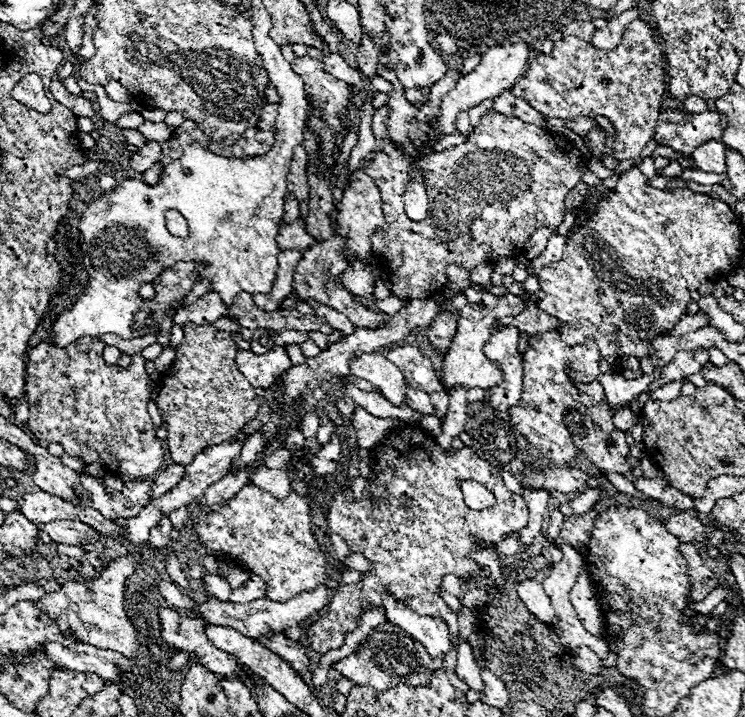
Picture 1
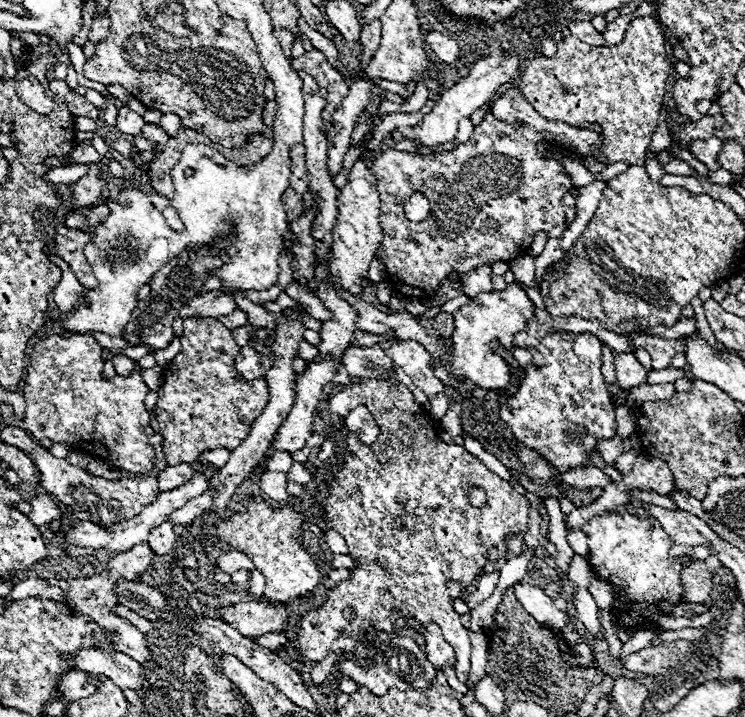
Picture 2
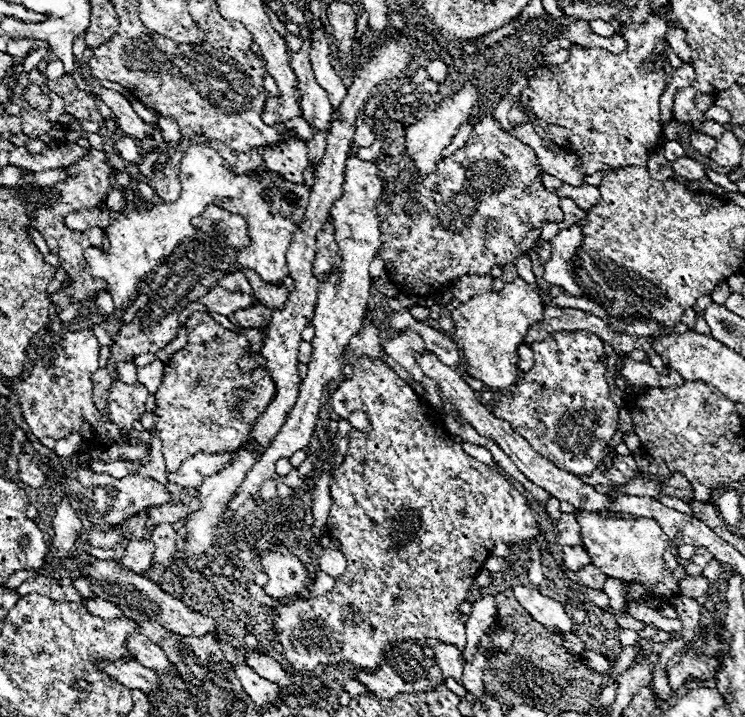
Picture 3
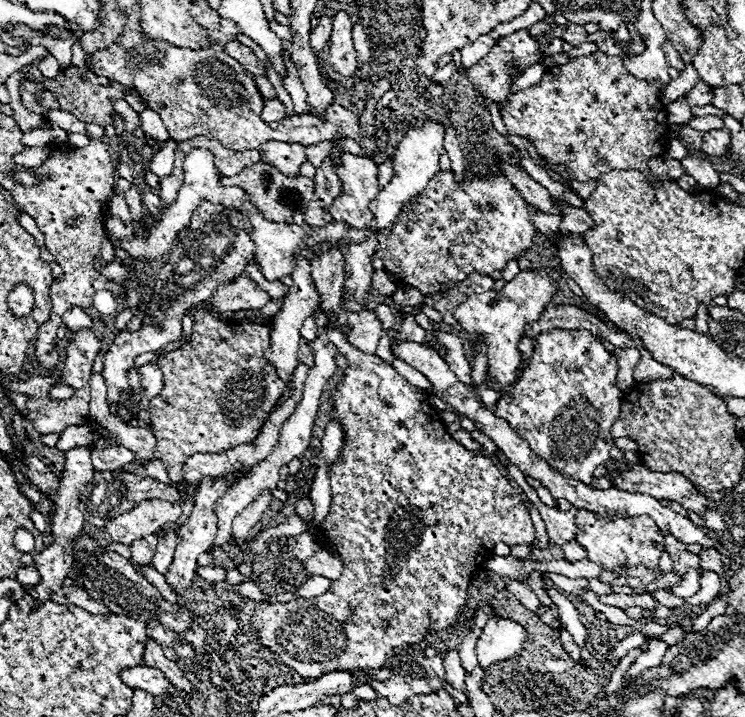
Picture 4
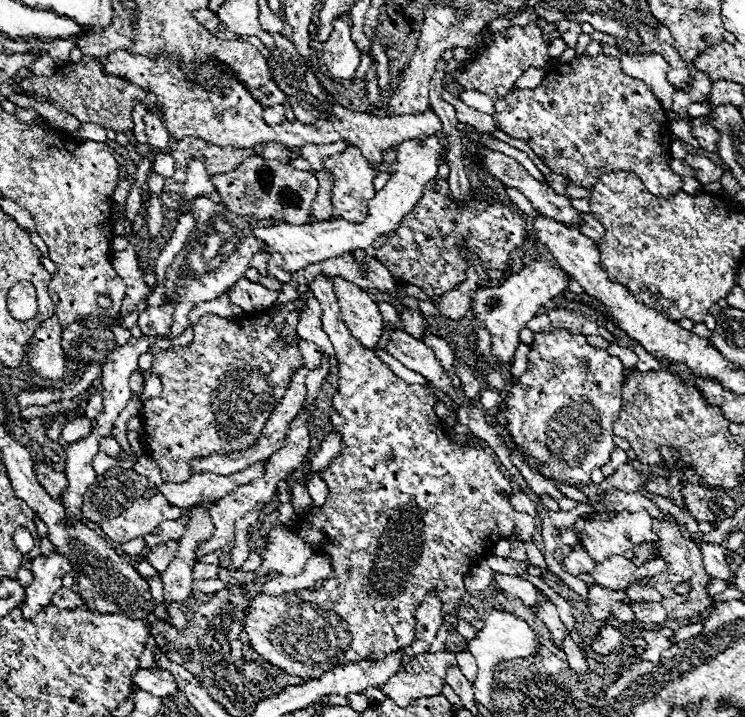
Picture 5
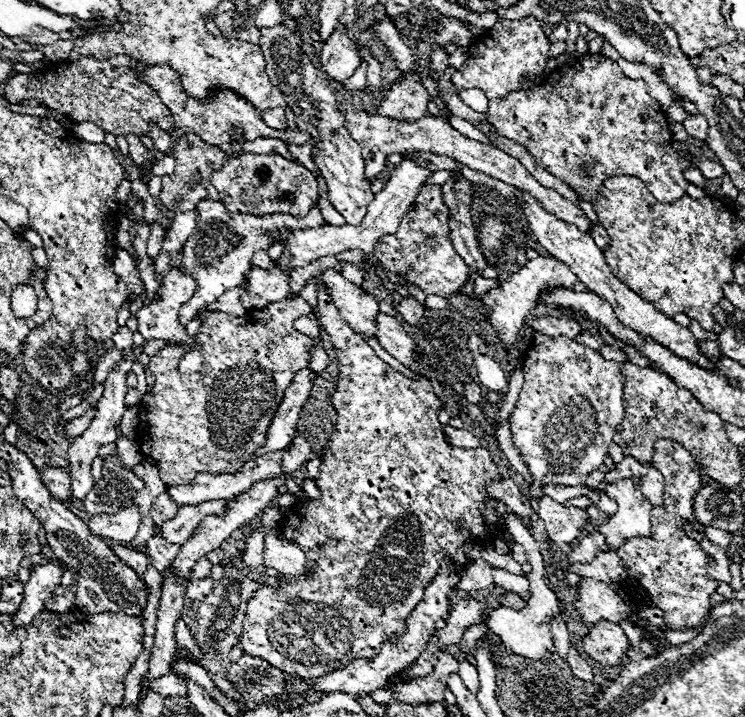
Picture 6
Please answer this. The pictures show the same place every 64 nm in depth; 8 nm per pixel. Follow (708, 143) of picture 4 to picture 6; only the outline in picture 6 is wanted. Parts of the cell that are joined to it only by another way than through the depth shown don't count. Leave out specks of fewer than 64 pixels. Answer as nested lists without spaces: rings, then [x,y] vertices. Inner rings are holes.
[[[688,114],[688,118],[682,122],[686,126],[686,132],[692,136],[692,138],[698,138],[700,142],[706,144],[706,132],[710,130],[706,118],[702,114]]]

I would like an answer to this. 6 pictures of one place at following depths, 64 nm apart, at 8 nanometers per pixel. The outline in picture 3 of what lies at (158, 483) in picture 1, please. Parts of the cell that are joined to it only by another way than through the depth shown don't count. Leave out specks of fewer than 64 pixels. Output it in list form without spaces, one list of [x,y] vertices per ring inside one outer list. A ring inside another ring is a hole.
[[[196,454],[194,458],[182,462],[176,472],[166,472],[166,480],[178,486],[200,486],[202,478],[216,474],[230,462],[230,454]]]

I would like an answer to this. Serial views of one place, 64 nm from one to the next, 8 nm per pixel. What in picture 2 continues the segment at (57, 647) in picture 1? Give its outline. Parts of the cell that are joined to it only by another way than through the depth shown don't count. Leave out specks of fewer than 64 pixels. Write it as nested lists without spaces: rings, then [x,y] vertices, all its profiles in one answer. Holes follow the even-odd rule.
[[[98,648],[78,650],[78,654],[74,656],[74,666],[82,672],[102,674],[122,688],[136,690],[136,688],[142,688],[142,682],[144,682],[140,664],[122,652],[98,650]]]

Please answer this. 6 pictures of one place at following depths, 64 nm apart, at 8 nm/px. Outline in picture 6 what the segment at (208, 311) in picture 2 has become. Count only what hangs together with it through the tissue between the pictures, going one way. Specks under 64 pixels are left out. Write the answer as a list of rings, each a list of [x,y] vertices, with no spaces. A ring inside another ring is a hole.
[[[284,250],[280,258],[282,268],[262,270],[252,266],[250,274],[242,286],[240,302],[246,310],[262,310],[270,302],[280,302],[288,296],[288,276],[290,276],[290,254]]]

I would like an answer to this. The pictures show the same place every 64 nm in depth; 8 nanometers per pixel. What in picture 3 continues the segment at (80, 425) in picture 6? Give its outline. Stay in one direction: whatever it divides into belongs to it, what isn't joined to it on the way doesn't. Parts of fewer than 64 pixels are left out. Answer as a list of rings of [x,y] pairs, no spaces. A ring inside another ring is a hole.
[[[76,434],[76,436],[66,436],[62,440],[56,440],[56,448],[54,448],[54,454],[56,456],[62,456],[62,458],[70,458],[74,452],[78,450],[86,450],[86,444],[82,444],[82,436]]]

